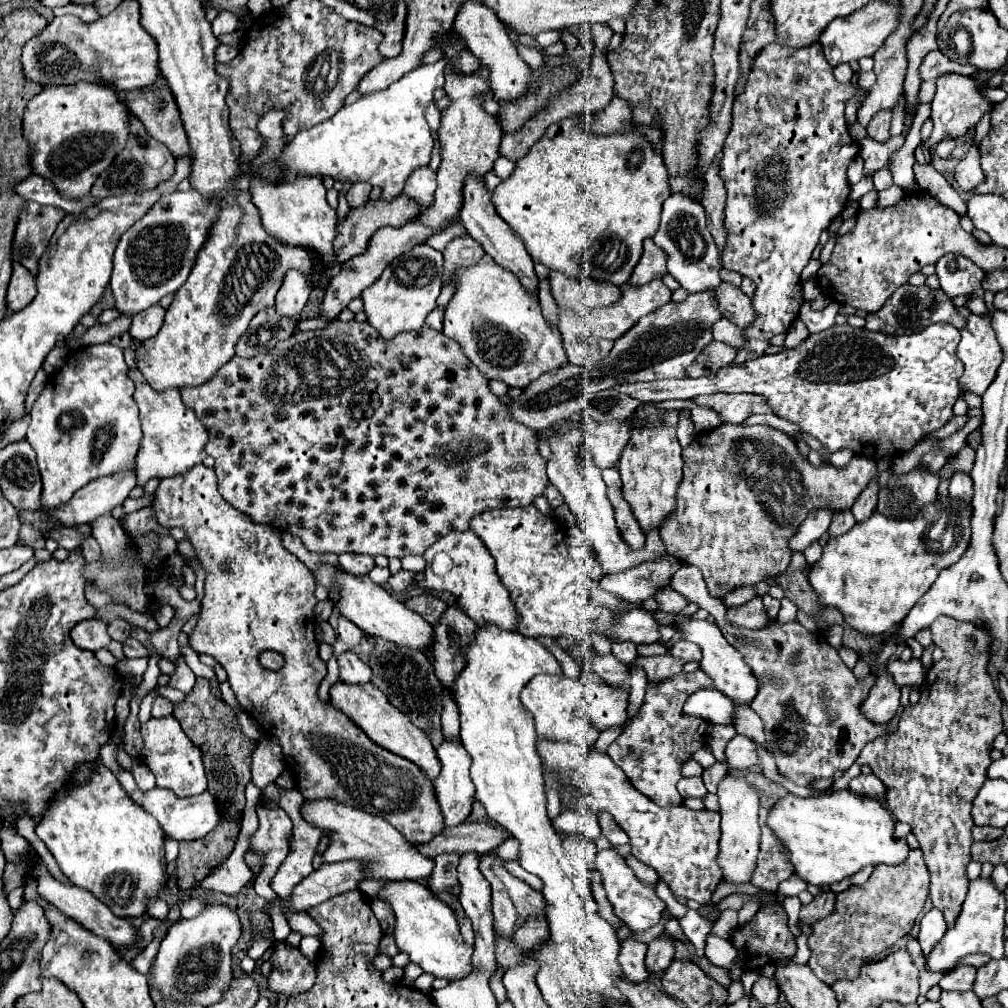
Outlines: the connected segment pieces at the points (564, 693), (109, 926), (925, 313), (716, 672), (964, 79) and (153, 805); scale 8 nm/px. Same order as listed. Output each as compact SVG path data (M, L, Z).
M535 676L521 692L523 708L533 716L537 740L577 740L585 722L575 716L575 710L583 698L583 684L567 676Z
M39 862L33 872L31 872L31 878L37 882L37 894L53 904L57 910L61 910L61 914L65 914L67 918L71 920L77 920L77 924L81 924L83 928L87 928L89 932L97 934L97 936L103 936L105 940L109 940L113 946L121 946L121 944L133 944L135 940L135 926L131 926L125 918L119 918L115 916L105 904L101 904L89 890L85 888L77 888L75 884L65 884L61 880L57 880L49 868L45 866L45 862Z
M911 284L897 288L893 292L893 296L883 304L883 308L873 312L873 314L867 314L865 320L867 320L867 326L865 326L867 330L875 330L875 332L883 332L883 334L919 332L935 322L949 322L955 328L965 326L965 318L957 314L957 308L949 300L949 296L945 296L945 292L931 290L927 286L911 286Z
M675 614L675 622L671 626L677 632L681 632L681 636L685 640L689 640L701 648L703 658L701 658L699 666L713 680L713 684L719 692L729 696L735 704L751 704L751 700L757 694L757 680L755 680L751 668L743 662L743 656L725 640L725 636L717 628L717 624L711 624L707 620L695 620L695 618L689 618L685 614Z
M945 74L937 80L937 92L931 102L931 118L935 128L927 146L935 146L935 142L939 142L945 134L951 134L953 138L961 138L969 134L979 122L979 118L983 116L983 112L991 110L991 102L977 94L977 86L979 84L973 78L961 74Z
M121 770L117 774L121 786L125 788L125 792L137 802L141 804L151 816L157 818L157 822L161 824L163 832L175 840L197 840L197 838L203 838L207 836L213 828L217 828L217 824L221 824L221 808L217 808L217 800L213 800L213 794L211 792L203 792L203 794L197 794L197 796L191 796L191 798L177 798L173 796L173 792L169 790L161 790L161 788L153 788L149 792L141 792L135 784L135 778L131 772L127 770Z

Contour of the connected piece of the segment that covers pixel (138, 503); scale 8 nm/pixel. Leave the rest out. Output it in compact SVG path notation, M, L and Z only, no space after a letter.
M143 496L141 500L133 500L133 498L127 498L125 502L123 502L123 512L125 514L131 514L131 512L135 512L135 510L139 510L139 508L145 508L145 506L149 506L153 500L151 498L147 498L147 496Z

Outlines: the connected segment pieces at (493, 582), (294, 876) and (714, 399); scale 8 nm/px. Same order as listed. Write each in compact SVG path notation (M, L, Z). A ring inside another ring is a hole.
M471 530L449 532L439 542L429 546L423 556L427 560L427 568L425 568L424 580L416 582L418 587L435 592L451 592L457 598L455 604L461 610L465 610L479 628L487 624L495 624L503 630L511 630L511 632L517 630L519 624L517 608L513 606L509 592L503 588L495 572L495 560L487 552L485 544Z
M303 818L293 820L291 852L271 880L271 888L277 892L277 896L287 898L291 894L293 886L313 872L311 860L315 856L315 848L319 844L319 838L323 835L322 830L309 826Z
M711 394L697 396L693 402L715 410L723 424L743 424L753 414L771 412L767 400L759 394Z

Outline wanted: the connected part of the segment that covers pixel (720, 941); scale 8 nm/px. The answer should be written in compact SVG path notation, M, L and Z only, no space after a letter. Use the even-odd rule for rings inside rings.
M709 934L705 956L711 964L725 968L731 974L733 982L741 980L743 972L741 972L741 968L737 968L737 948L733 948L733 944L729 944L729 940Z

